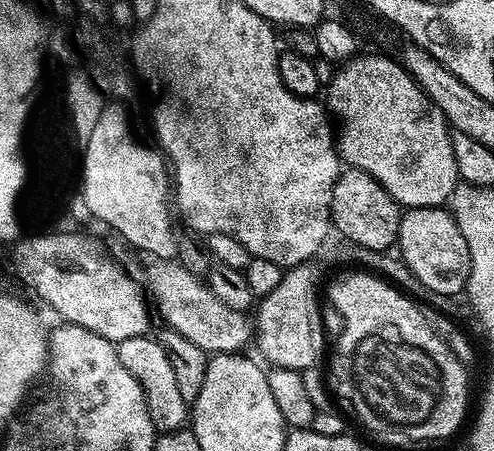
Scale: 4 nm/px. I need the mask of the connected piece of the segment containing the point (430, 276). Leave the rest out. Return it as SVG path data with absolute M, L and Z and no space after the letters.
M445 206L403 210L396 247L402 250L407 269L428 290L438 295L458 295L467 290L470 281L468 241L464 241L464 233L460 233L457 221Z

